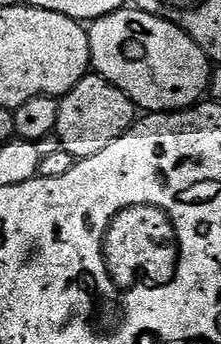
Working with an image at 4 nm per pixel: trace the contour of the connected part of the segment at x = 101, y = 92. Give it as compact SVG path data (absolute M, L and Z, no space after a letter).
M88 74L72 91L58 100L56 140L61 148L74 156L75 161L87 160L92 158L92 154L100 154L100 150L112 146L112 142L128 132L134 123L134 103L102 76Z

